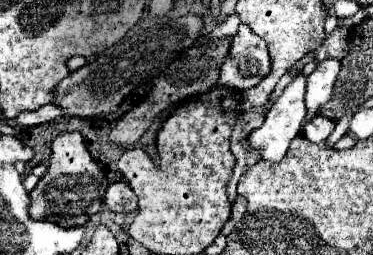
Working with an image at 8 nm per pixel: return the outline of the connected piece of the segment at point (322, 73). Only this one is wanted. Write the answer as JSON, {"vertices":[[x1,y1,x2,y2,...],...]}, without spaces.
{"vertices":[[326,59,318,63,314,73,308,77,306,85,306,107,308,115,314,115,328,99,332,99,334,91,334,81,340,71,340,61,338,59]]}

